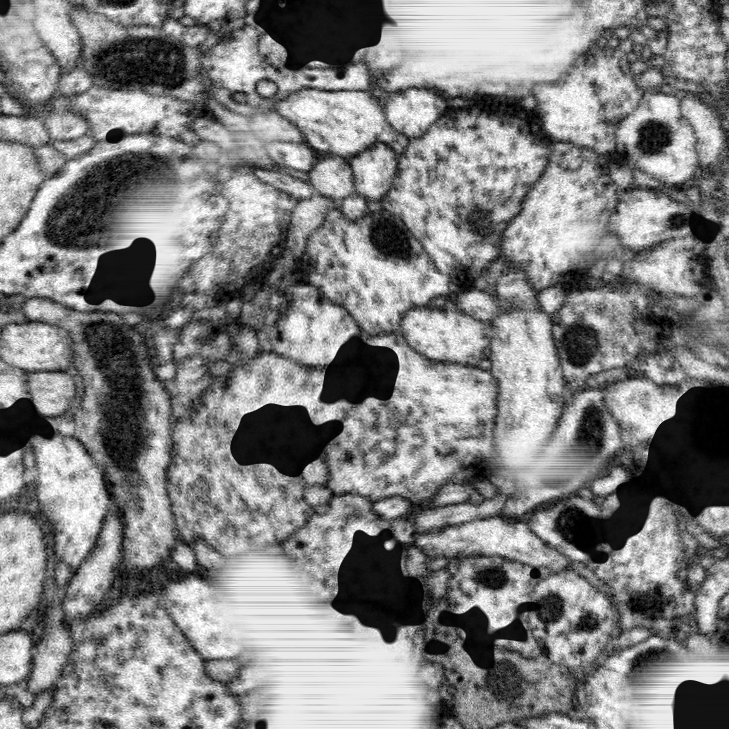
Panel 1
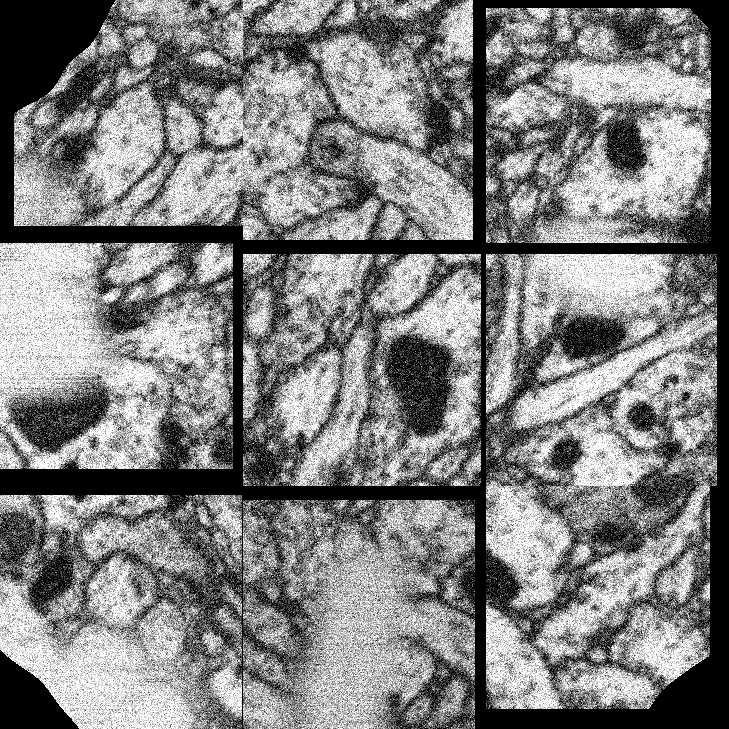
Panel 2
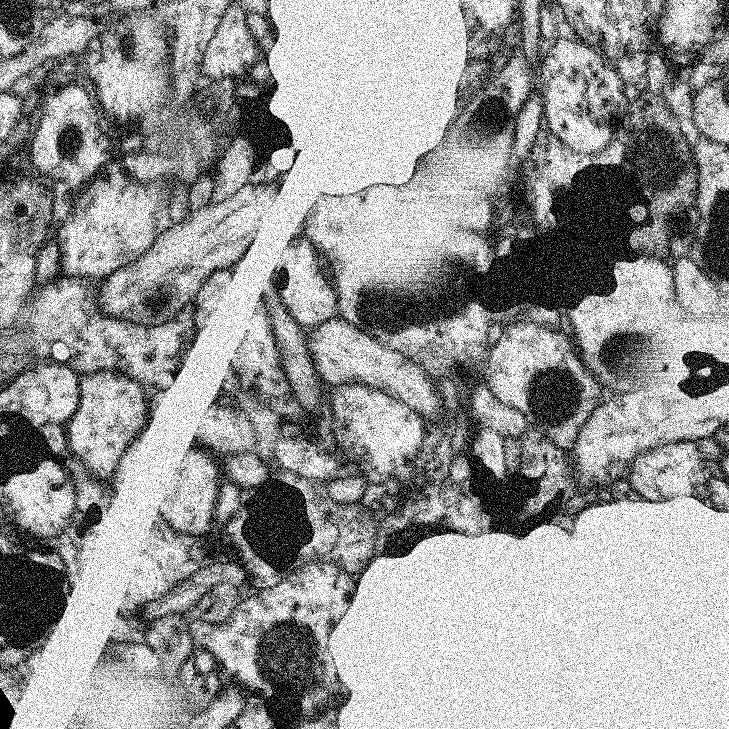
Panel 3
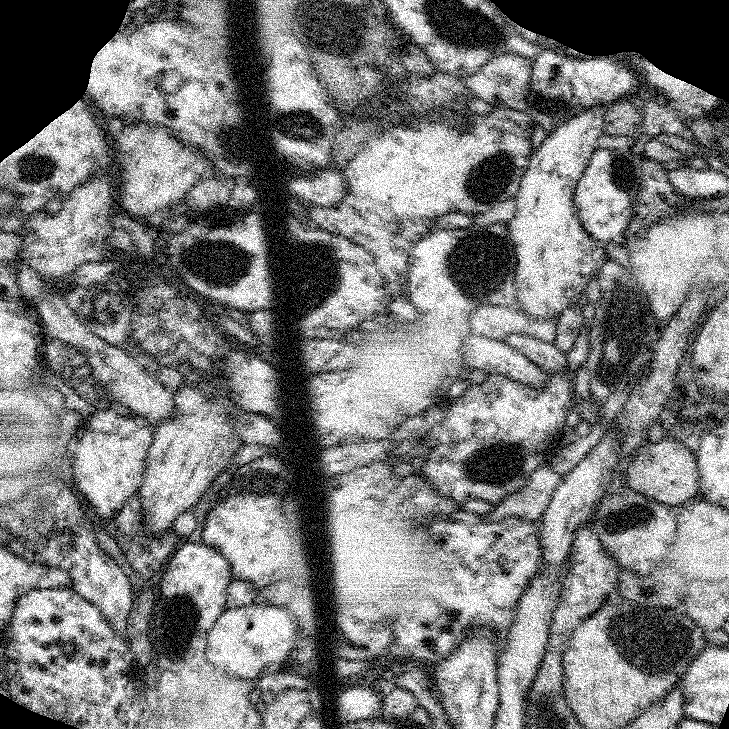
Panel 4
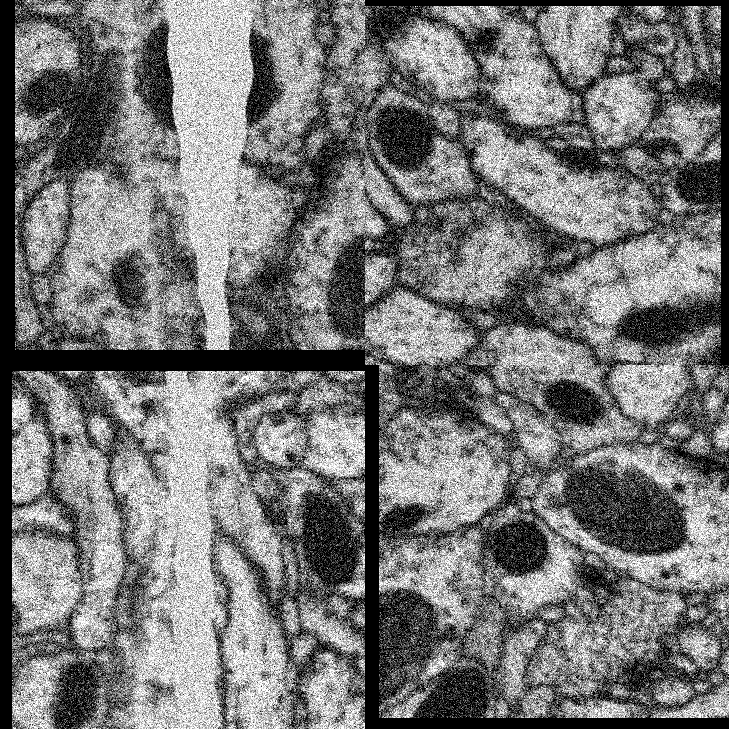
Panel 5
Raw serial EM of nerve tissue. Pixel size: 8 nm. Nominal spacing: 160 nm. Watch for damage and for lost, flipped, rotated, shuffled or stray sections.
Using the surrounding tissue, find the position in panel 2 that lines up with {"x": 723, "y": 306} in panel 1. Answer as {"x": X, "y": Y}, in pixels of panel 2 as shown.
{"x": 560, "y": 78}

